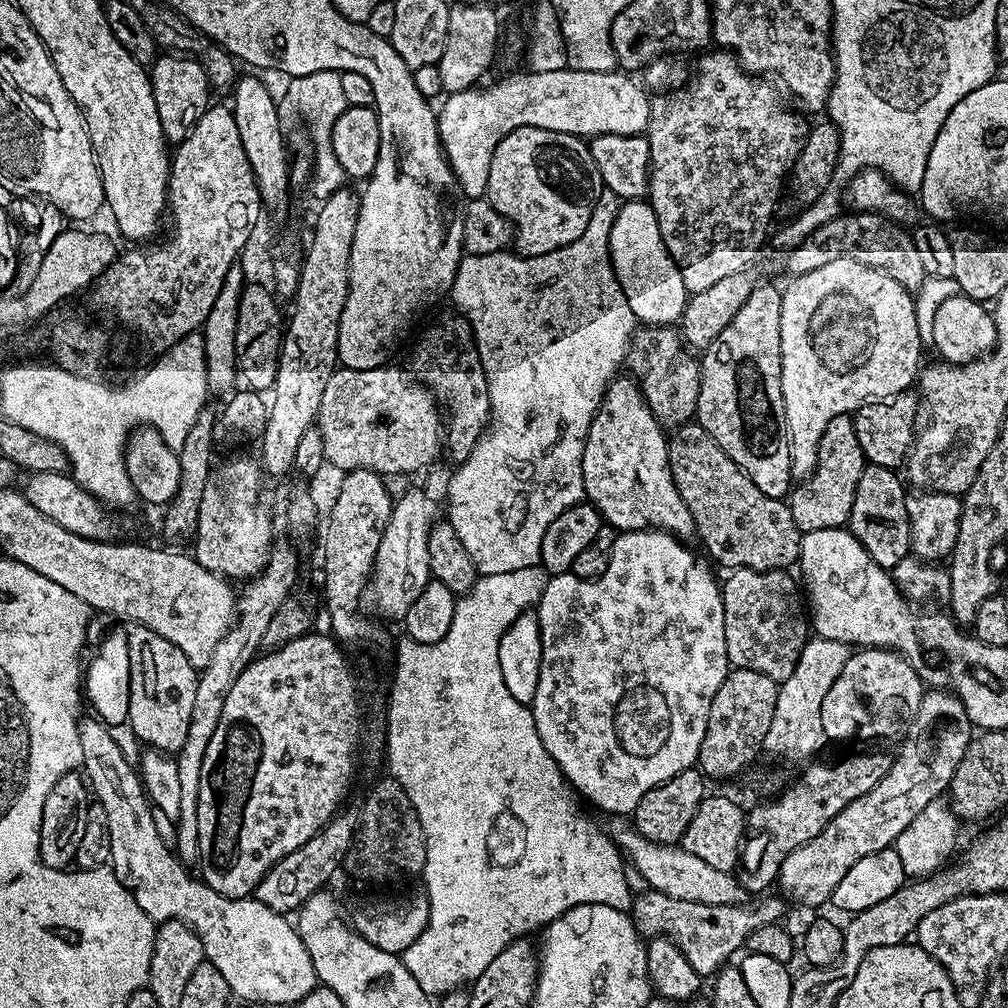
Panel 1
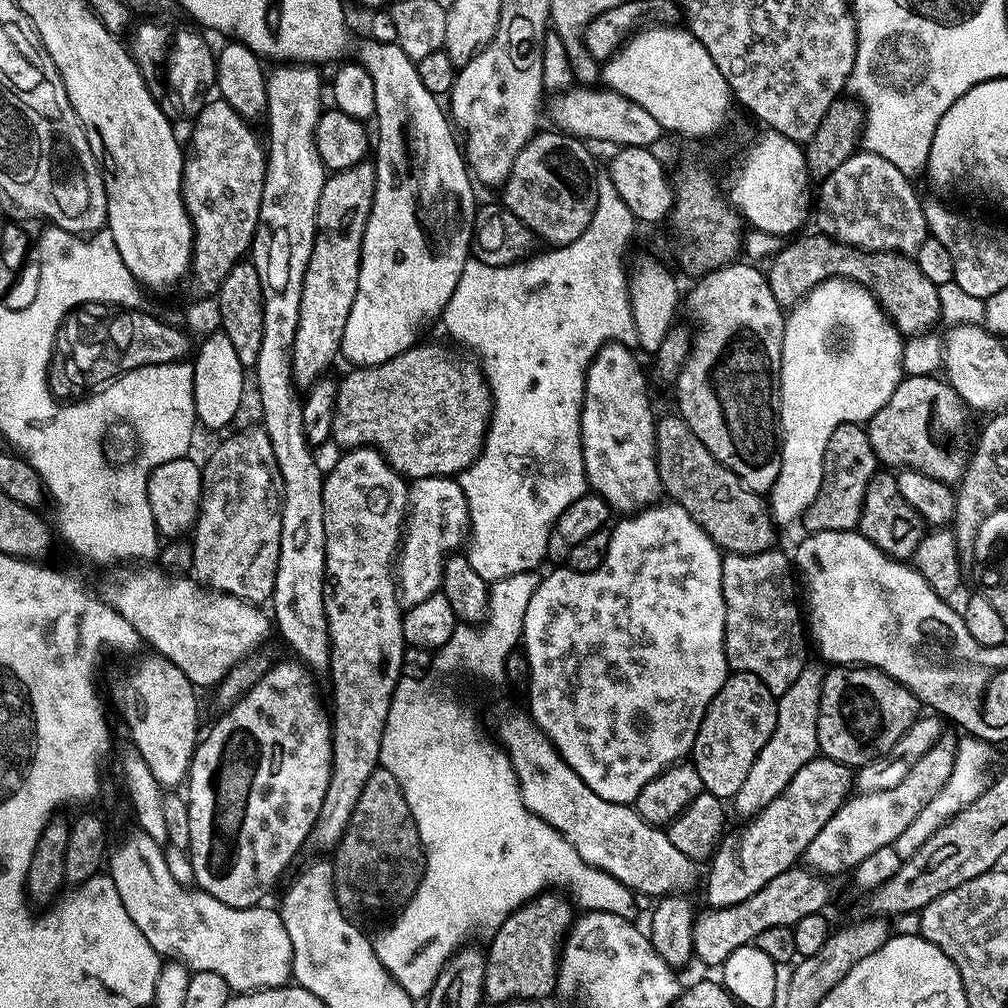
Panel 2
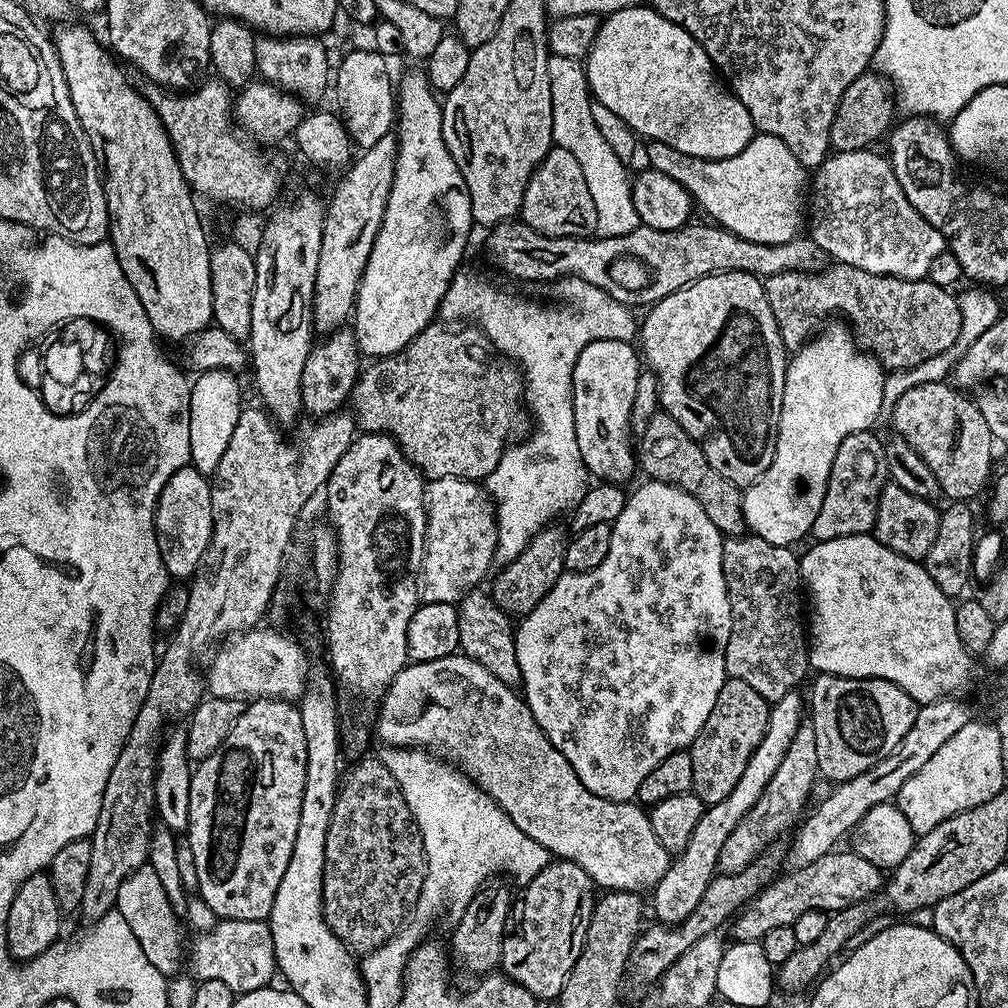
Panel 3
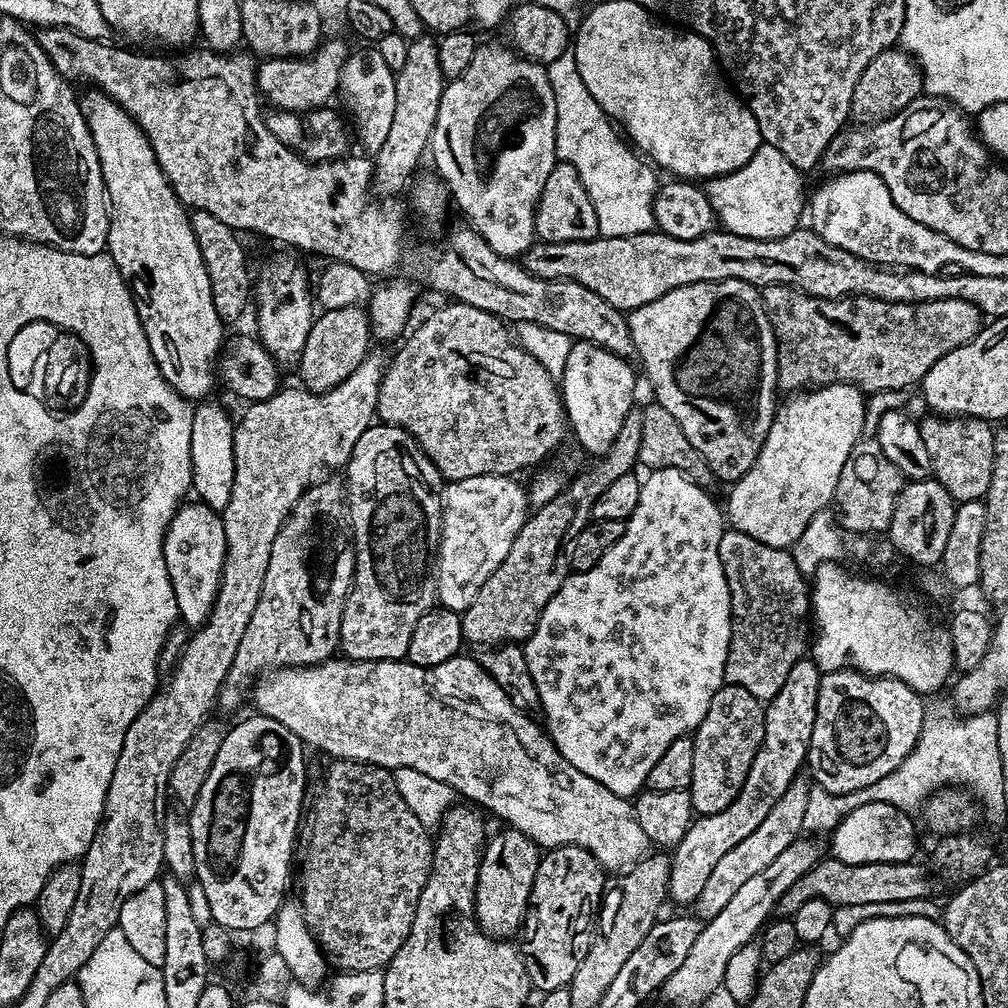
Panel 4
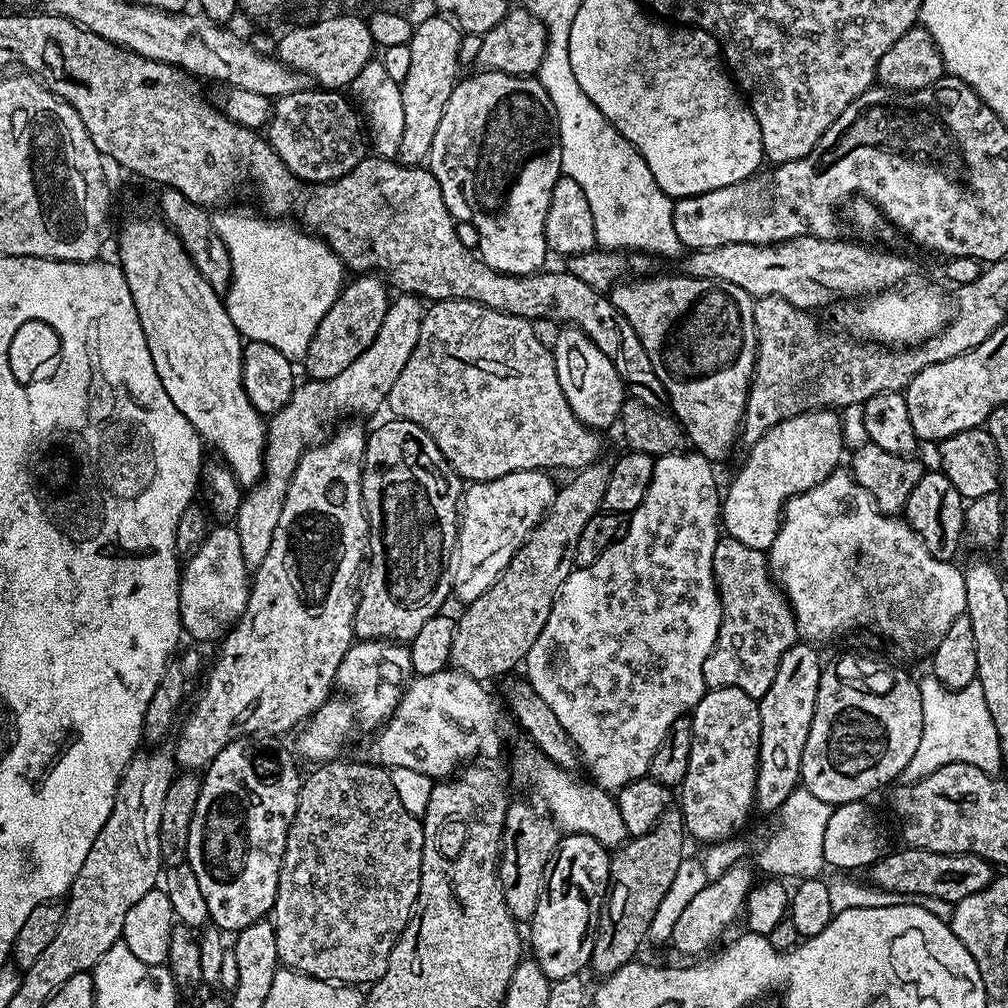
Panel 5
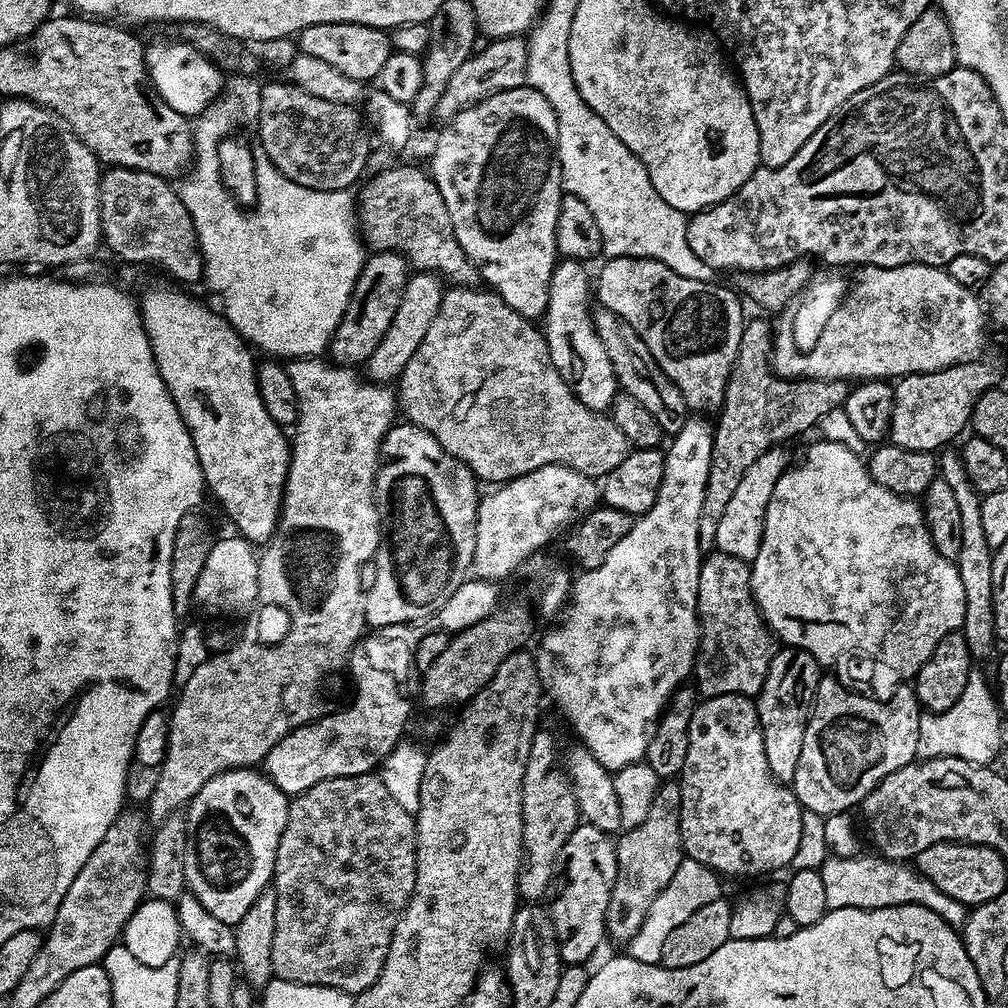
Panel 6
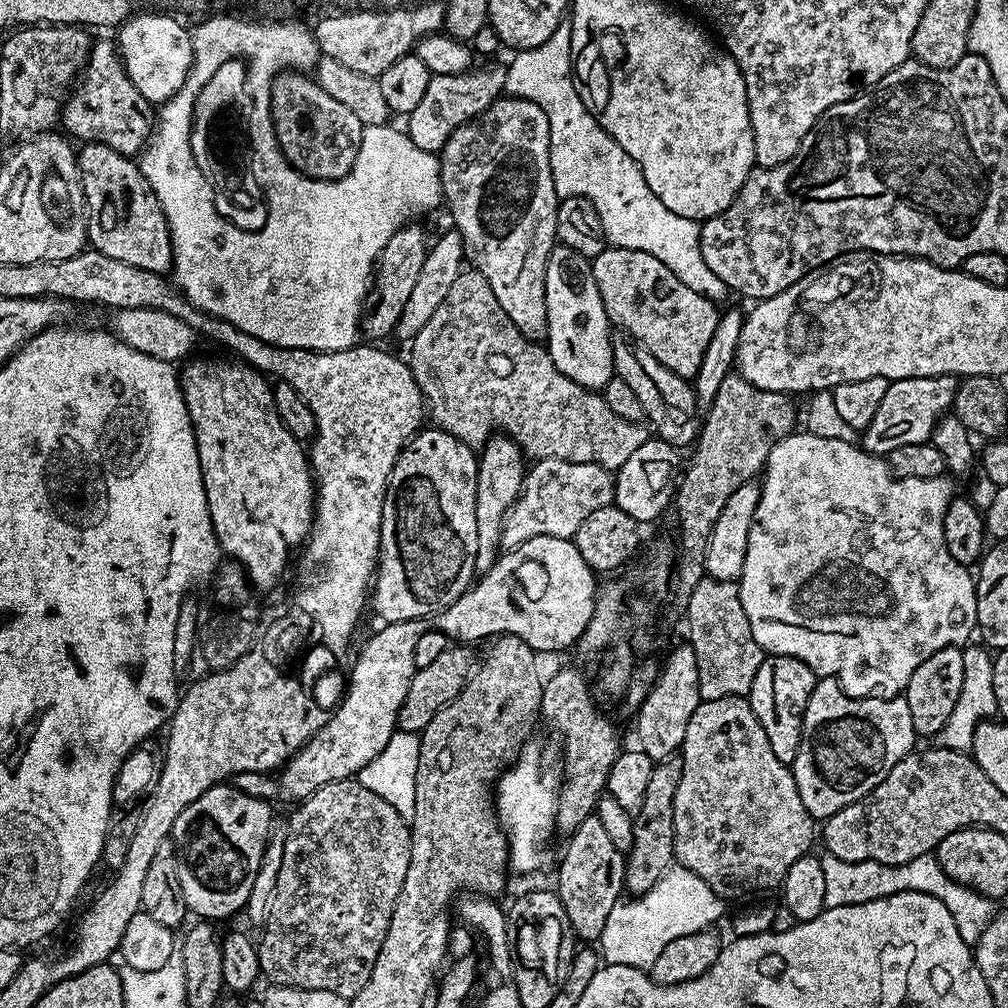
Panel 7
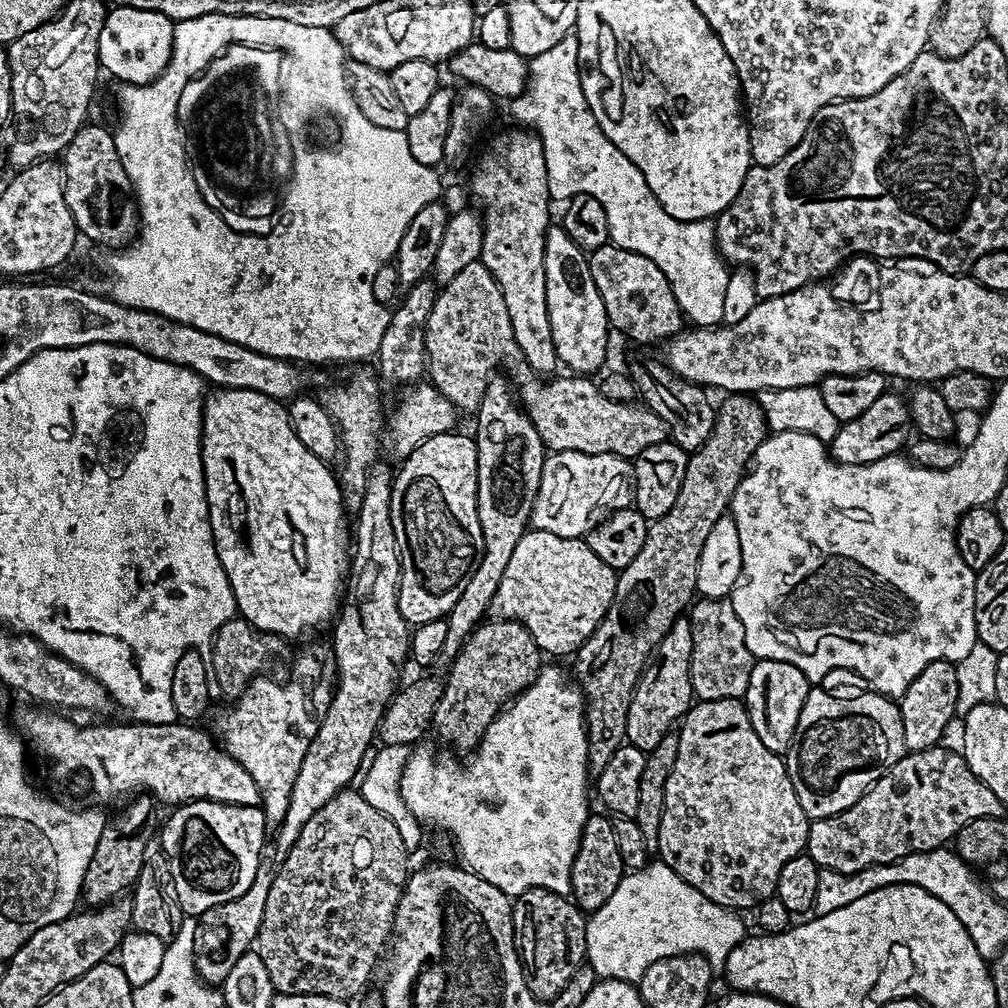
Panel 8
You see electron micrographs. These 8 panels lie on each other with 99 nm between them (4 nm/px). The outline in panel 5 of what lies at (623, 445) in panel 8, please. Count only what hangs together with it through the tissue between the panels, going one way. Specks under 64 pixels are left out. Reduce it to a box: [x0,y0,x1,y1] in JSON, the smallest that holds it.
[386,300,601,482]

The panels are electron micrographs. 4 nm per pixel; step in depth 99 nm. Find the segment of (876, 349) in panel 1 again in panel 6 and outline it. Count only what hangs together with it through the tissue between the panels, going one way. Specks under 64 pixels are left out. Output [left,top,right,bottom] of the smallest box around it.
[714,446,790,562]

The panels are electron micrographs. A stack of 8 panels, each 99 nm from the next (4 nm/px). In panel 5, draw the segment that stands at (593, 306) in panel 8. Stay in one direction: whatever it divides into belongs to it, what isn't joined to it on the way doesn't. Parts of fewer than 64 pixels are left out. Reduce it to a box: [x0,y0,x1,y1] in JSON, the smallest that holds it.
[552,326,626,430]

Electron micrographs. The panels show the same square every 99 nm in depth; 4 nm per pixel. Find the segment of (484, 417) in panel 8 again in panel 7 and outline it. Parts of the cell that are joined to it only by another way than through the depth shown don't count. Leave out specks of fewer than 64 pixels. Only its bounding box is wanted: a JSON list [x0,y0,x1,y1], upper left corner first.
[476,434,526,574]

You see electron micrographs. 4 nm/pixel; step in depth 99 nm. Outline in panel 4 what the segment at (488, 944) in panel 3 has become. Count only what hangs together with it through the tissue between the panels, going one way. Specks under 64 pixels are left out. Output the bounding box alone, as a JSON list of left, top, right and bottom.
[476,827,542,941]

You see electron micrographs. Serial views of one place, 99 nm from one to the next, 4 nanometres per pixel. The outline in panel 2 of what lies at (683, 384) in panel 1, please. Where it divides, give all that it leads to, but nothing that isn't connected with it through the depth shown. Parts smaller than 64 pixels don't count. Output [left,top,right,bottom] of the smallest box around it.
[656,415,777,556]

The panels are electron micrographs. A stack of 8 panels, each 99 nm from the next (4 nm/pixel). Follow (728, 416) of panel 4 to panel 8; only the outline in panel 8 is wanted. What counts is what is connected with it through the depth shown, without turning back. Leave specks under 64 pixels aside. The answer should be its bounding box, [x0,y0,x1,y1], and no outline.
[588,242,685,345]

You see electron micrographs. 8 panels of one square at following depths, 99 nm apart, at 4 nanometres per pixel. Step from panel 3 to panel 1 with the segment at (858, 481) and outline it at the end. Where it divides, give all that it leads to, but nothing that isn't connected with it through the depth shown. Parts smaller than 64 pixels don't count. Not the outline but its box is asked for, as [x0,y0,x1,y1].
[790,415,865,533]

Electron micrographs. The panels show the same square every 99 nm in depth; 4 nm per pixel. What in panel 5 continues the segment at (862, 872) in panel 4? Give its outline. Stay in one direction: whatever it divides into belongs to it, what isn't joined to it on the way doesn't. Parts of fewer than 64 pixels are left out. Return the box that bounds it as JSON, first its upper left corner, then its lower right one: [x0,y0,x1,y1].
[870,846,994,906]

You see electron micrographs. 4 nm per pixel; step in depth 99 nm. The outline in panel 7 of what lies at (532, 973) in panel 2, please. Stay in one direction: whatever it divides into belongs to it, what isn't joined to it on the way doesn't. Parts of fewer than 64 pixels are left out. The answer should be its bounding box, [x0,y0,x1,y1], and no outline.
[554,814,625,942]

